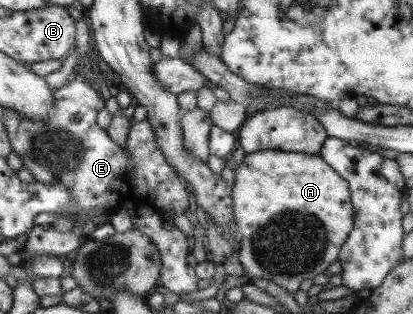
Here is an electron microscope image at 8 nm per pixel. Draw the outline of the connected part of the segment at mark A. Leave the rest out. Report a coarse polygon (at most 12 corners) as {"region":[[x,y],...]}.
{"region":[[318,155],[234,169],[240,287],[295,294],[337,260],[347,182]]}

